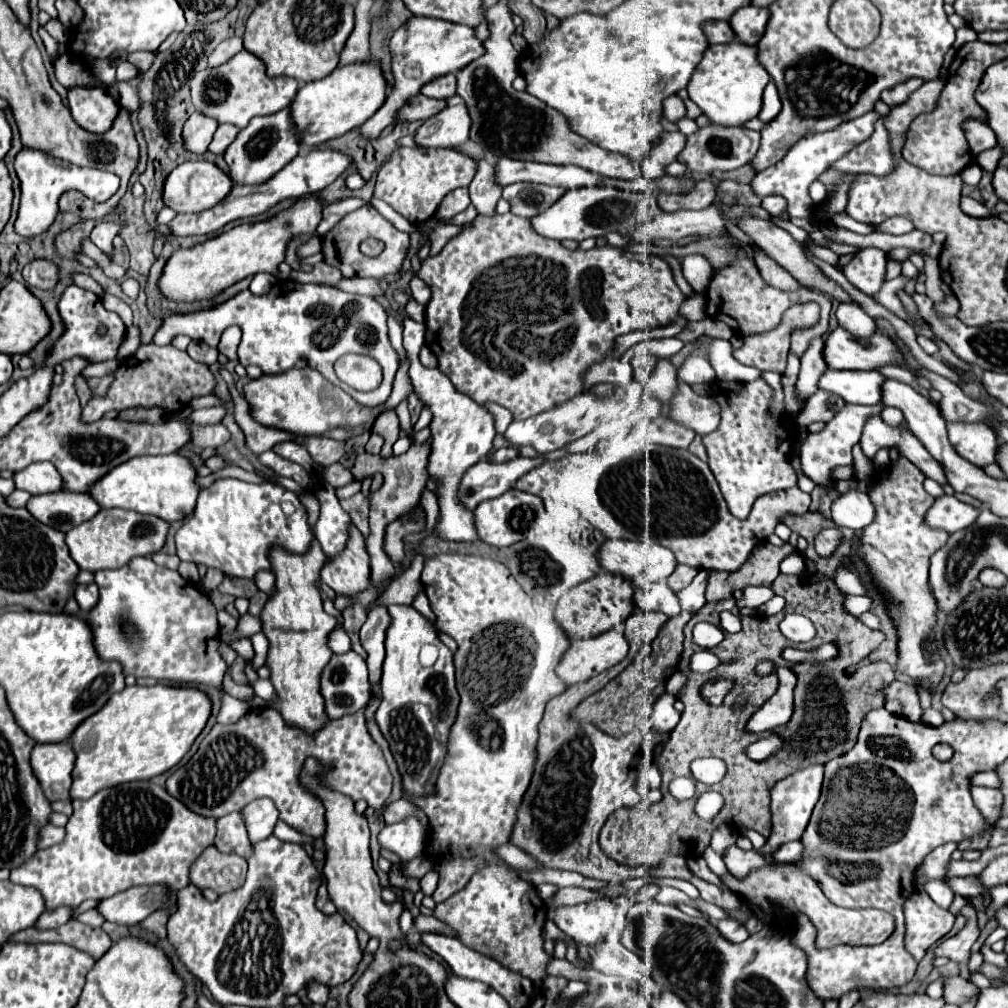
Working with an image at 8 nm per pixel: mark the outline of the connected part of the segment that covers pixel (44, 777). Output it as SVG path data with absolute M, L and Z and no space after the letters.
M67 741L37 743L31 753L31 765L49 801L57 801L59 793L61 793L61 801L69 801L75 751Z

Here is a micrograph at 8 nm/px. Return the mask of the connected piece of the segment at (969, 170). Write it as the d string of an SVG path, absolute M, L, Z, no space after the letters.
M971 164L960 173L960 176L964 184L976 186L981 180L982 169L977 164Z

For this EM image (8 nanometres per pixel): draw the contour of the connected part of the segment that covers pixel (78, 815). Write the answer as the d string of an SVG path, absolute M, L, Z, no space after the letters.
M131 781L115 787L97 791L91 799L73 799L73 815L65 825L65 839L45 851L35 853L25 863L11 869L11 881L25 887L35 887L45 895L47 909L57 909L61 905L79 907L85 899L107 899L137 885L167 883L173 889L167 905L177 901L177 891L189 883L189 863L201 855L201 851L213 845L213 835L217 831L215 819L201 817L189 811L181 801L171 797L165 787L151 781Z

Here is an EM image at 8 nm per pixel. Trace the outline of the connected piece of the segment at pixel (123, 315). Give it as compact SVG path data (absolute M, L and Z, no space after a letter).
M106 293L102 298L104 307L112 312L117 313L122 321L124 322L126 328L132 325L133 314L130 307L123 302L120 298Z

